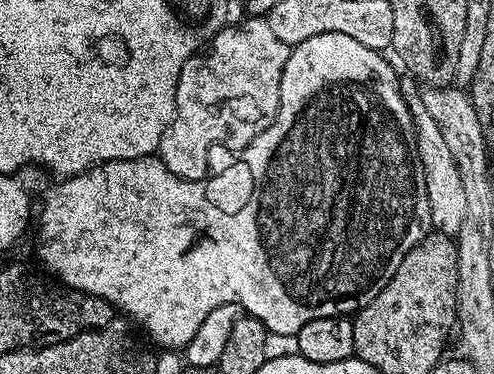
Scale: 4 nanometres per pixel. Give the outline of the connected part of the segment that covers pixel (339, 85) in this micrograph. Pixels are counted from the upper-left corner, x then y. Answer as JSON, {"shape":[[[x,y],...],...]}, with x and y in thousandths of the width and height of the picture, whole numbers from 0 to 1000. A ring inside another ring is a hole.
{"shape":[[[648,88],[640,99],[623,99],[623,110],[593,118],[583,163],[575,174],[575,195],[567,206],[571,267],[563,283],[555,329],[543,334],[543,345],[534,345],[534,356],[526,356],[492,396],[492,406],[482,420],[486,425],[478,428],[472,441],[457,444],[433,473],[429,468],[415,479],[366,479],[350,468],[328,439],[326,425],[312,414],[296,414],[287,425],[245,425],[243,430],[209,436],[168,457],[162,468],[128,476],[119,487],[126,492],[95,527],[93,545],[85,553],[85,599],[77,607],[77,682],[85,690],[87,709],[111,735],[103,738],[119,759],[202,794],[211,805],[225,810],[233,834],[245,837],[257,856],[269,858],[283,874],[287,864],[289,877],[285,874],[285,882],[289,888],[296,882],[304,893],[306,909],[302,906],[302,914],[306,920],[322,917],[322,930],[328,933],[374,933],[381,912],[389,912],[389,898],[397,890],[397,880],[405,880],[405,869],[413,869],[413,848],[421,848],[421,837],[429,837],[429,826],[445,826],[445,816],[462,816],[464,810],[482,813],[496,840],[508,842],[512,853],[526,856],[549,896],[601,896],[607,880],[615,880],[615,869],[623,869],[623,858],[640,858],[640,848],[715,845],[727,821],[745,816],[757,802],[761,783],[769,783],[769,773],[777,773],[777,762],[802,730],[802,719],[810,719],[810,698],[818,698],[822,679],[866,626],[874,607],[870,561],[866,559],[866,505],[858,484],[858,452],[846,444],[846,364],[838,356],[838,318],[830,310],[830,286],[824,283],[822,257],[814,249],[810,201],[798,193],[796,174],[779,158],[781,152],[775,139],[745,131],[745,120],[729,120],[729,110],[721,110],[715,99],[702,99],[696,88]]]}

